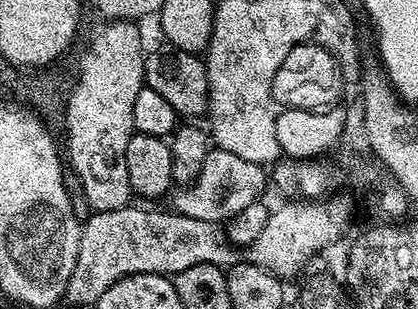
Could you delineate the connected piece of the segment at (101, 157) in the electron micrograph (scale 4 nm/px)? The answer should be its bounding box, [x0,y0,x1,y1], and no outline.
[64,21,146,211]

